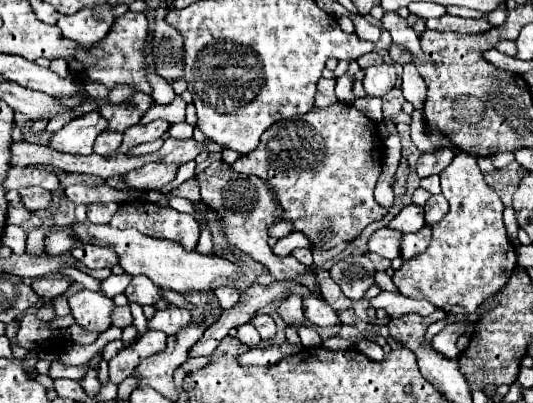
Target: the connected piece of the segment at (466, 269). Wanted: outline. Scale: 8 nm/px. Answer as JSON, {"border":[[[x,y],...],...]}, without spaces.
{"border":[[[463,151],[457,153],[441,173],[441,189],[449,201],[449,213],[433,225],[429,247],[415,259],[403,261],[391,279],[405,297],[427,299],[445,313],[469,315],[509,281],[517,269],[517,251],[505,233],[505,207],[499,195],[487,187],[477,167],[477,157]]]}

